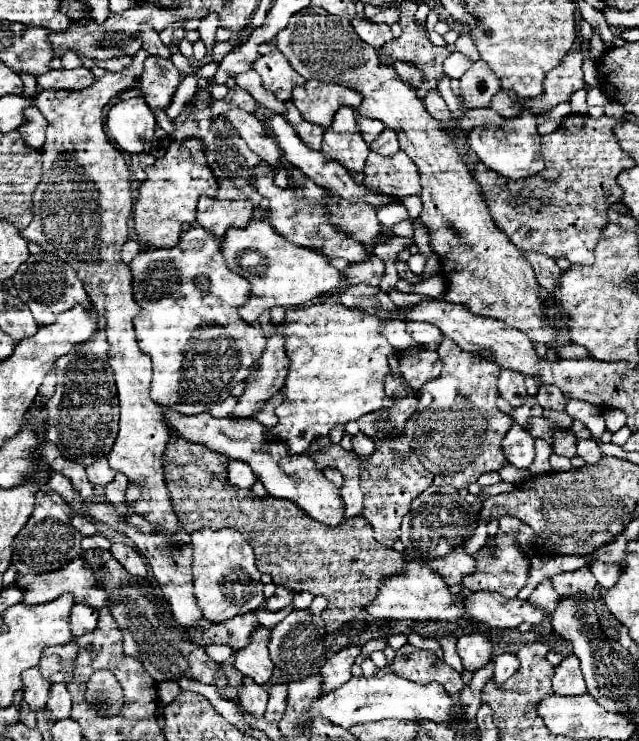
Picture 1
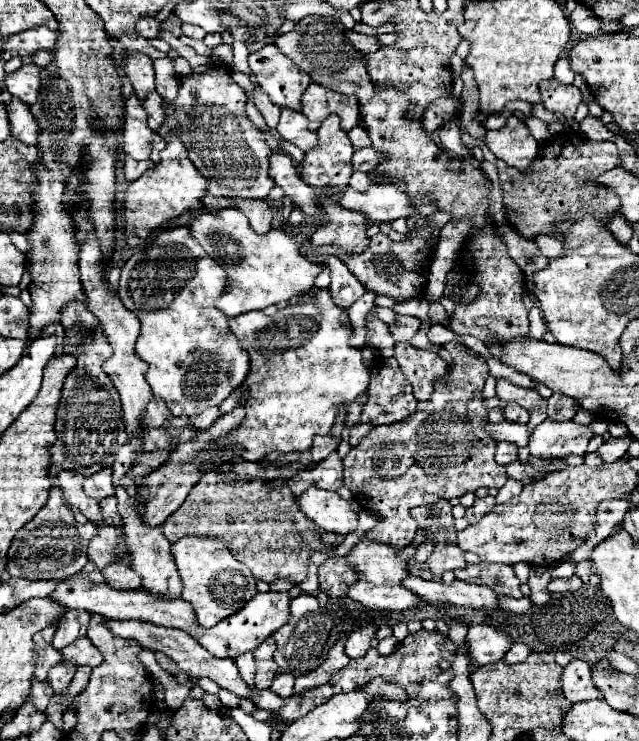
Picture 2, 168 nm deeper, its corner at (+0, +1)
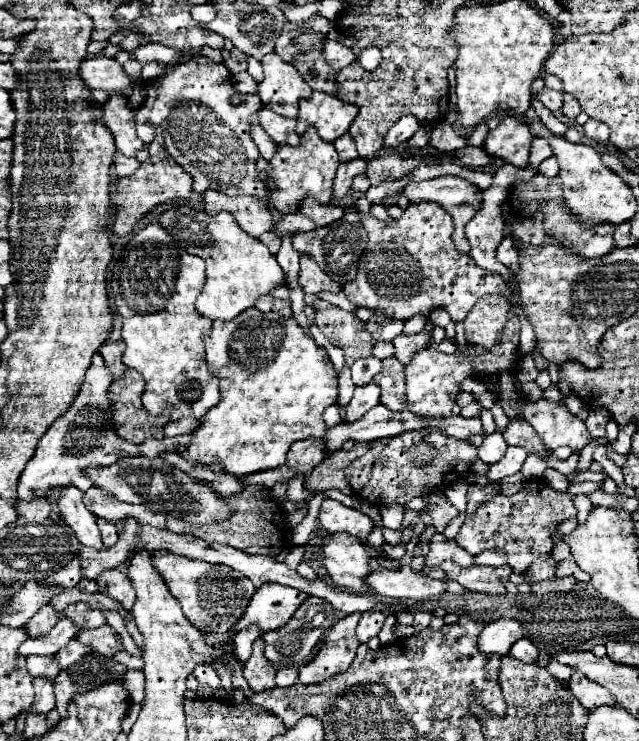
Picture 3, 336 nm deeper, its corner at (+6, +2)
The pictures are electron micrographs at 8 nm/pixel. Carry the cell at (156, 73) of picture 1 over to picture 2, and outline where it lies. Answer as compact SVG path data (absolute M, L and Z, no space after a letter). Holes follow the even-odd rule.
M129 52L125 54L123 66L125 76L129 78L135 94L139 100L147 96L147 92L155 90L155 72L153 72L153 60L143 52Z

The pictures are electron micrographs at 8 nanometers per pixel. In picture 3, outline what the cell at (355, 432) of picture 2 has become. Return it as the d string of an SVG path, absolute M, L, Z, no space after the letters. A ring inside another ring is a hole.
M369 383L365 387L357 387L351 403L347 405L347 421L361 419L367 411L371 411L377 405L379 405L379 387L375 383Z

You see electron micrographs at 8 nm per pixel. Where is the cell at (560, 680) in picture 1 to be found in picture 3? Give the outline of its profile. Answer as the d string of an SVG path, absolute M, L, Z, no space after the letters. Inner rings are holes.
M573 671L567 687L577 697L577 701L587 709L593 709L599 705L615 705L613 695L609 695L609 691L605 691L605 687L589 681L579 671Z

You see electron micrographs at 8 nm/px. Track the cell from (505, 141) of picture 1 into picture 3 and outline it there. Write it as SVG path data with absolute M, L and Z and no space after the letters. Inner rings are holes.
M505 115L499 125L489 131L483 149L495 159L513 163L515 167L527 167L531 139L533 137L523 121Z

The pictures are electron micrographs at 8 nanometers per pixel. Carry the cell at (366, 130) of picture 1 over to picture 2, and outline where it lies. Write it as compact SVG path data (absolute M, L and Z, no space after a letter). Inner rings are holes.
M355 126L355 128L349 132L349 138L351 138L351 144L353 144L353 148L355 148L355 150L365 148L365 146L371 146L371 138L369 138L367 130L363 132L363 128L361 128L361 126Z

